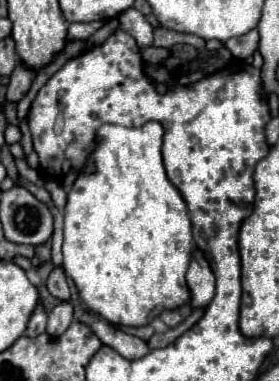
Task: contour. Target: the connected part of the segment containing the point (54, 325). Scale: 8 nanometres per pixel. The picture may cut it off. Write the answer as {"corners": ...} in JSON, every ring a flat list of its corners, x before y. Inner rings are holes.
{"corners":[[62,301,62,303,58,303,52,311,50,311,50,315,48,315,48,333,52,335,52,337,58,337,58,335,62,335,68,327,70,327,70,323,72,323,72,311,74,311,74,307,72,307,72,303,70,301]]}

